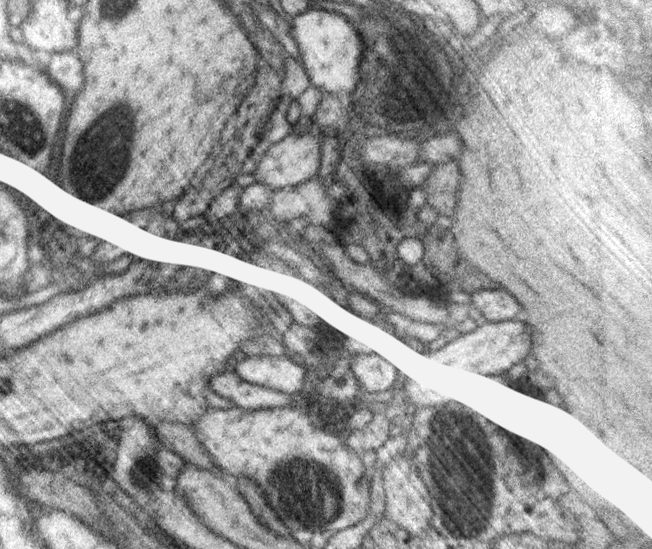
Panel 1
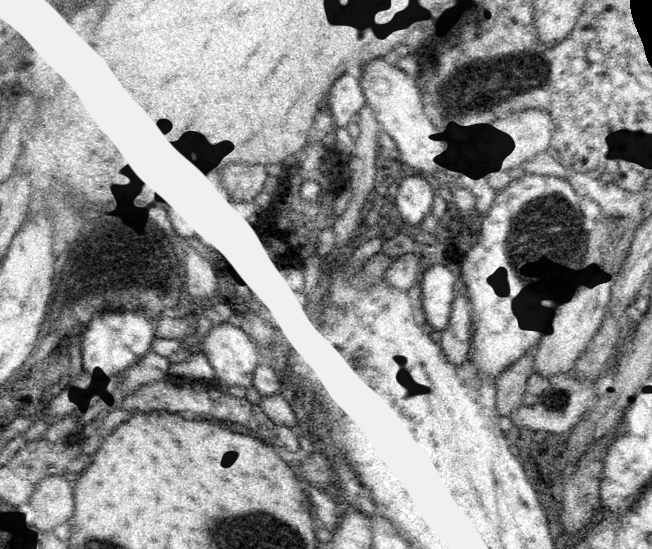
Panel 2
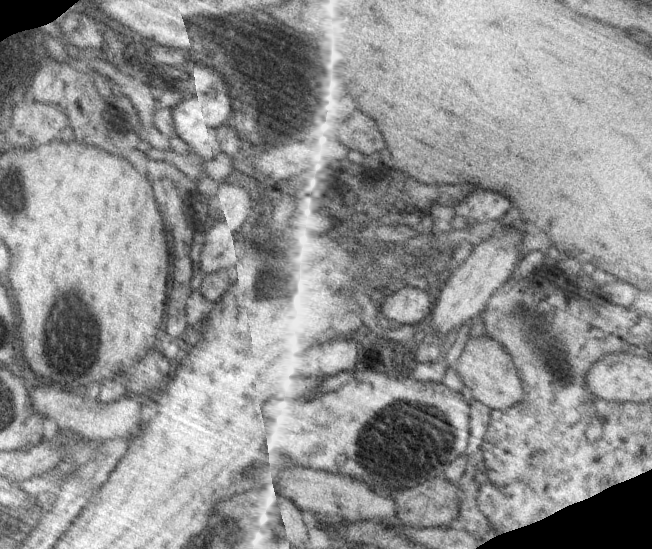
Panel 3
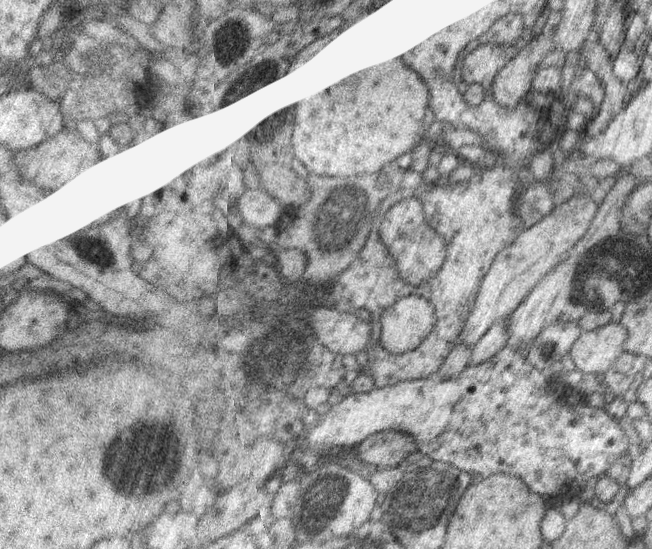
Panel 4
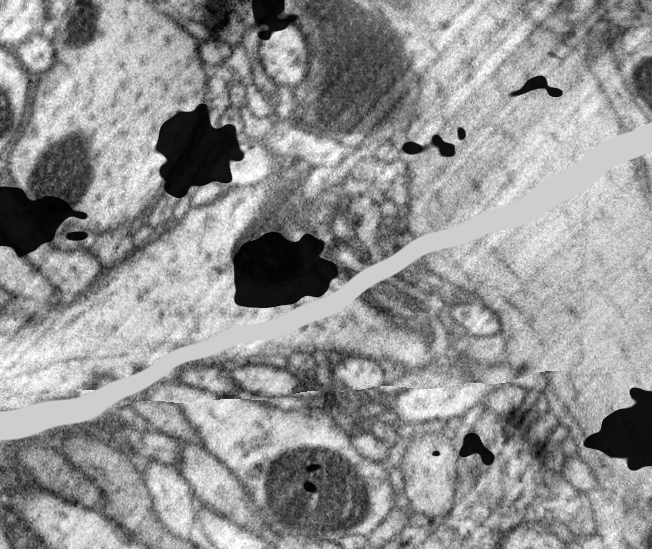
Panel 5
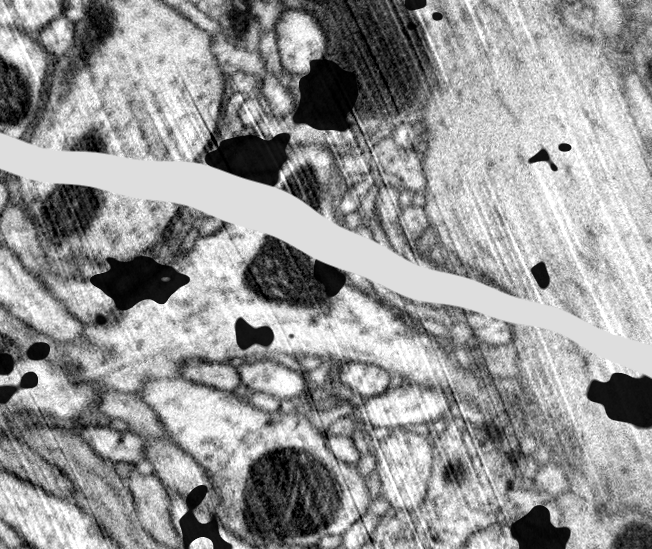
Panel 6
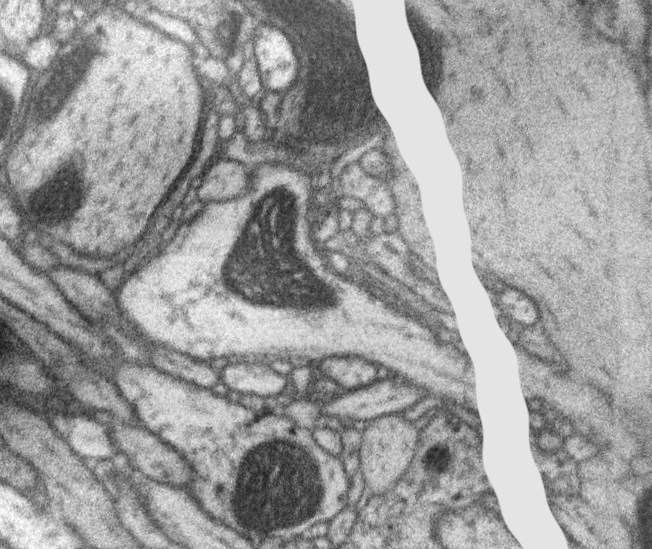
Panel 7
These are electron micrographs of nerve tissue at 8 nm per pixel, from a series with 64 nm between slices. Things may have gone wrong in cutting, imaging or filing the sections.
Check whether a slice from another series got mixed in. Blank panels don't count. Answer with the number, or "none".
4

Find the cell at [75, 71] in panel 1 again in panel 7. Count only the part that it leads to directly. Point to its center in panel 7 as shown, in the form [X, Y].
[41, 53]

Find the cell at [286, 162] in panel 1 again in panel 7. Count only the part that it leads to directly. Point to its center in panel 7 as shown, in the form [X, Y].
[225, 180]

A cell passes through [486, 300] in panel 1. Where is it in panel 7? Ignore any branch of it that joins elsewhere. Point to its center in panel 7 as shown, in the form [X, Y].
[515, 304]

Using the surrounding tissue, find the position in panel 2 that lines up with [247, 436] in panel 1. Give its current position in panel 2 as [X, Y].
[501, 308]

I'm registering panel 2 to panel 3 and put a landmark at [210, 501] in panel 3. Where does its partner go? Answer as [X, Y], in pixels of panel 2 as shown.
[492, 441]

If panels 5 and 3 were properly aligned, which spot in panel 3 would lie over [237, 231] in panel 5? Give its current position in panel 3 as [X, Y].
[244, 275]

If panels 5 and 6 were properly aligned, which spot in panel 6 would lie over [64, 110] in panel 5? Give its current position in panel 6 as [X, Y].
[86, 101]

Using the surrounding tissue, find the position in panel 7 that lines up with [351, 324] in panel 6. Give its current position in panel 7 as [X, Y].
[337, 318]

